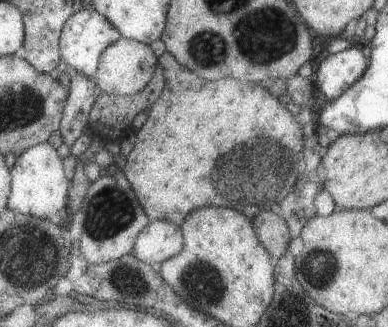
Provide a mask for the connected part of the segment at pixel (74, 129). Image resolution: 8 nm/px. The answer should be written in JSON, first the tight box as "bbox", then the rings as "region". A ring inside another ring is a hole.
{"bbox":[61,69,96,147],"region":[[[67,69],[71,77],[69,101],[65,107],[65,118],[61,123],[65,147],[71,147],[89,126],[90,116],[96,103],[96,86],[94,80],[82,76],[82,72]]]}

